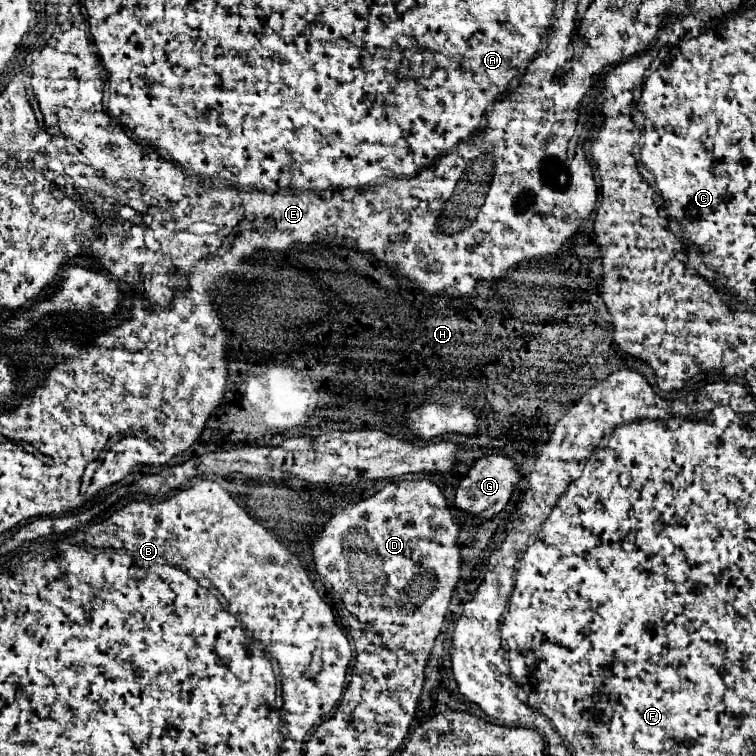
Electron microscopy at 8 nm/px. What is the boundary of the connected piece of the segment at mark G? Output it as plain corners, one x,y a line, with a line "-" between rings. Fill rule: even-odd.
496,454
496,456
484,456
480,460
474,462
474,466
470,468
470,472
462,478
458,490
456,490
456,508
470,512
474,516
478,516
478,522
484,522
486,518
492,518
494,514
498,514
510,500
512,492
514,492
514,484
520,480
520,472
518,472
518,464
514,462
514,458
506,456
506,454

